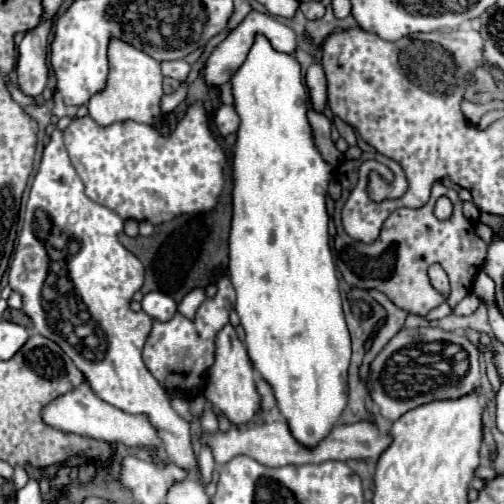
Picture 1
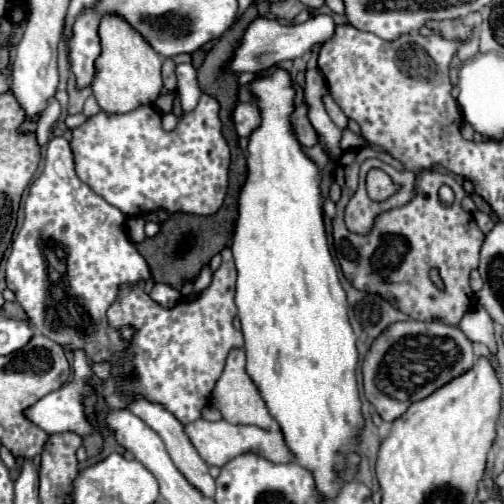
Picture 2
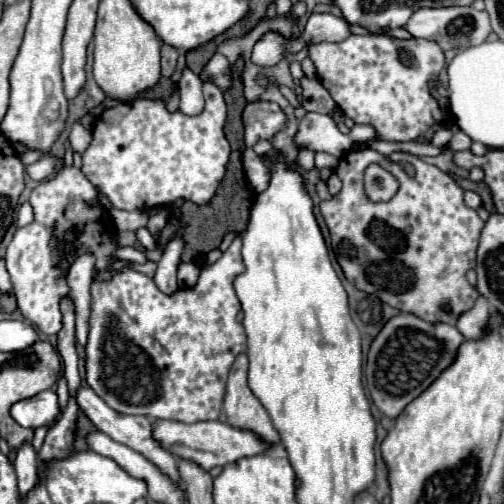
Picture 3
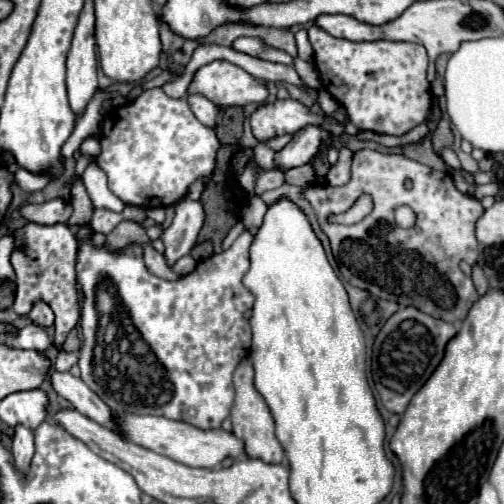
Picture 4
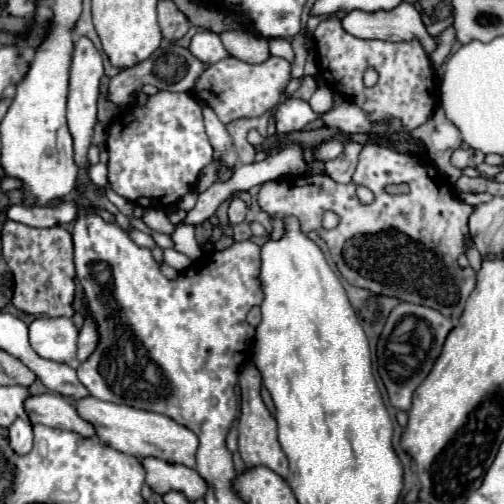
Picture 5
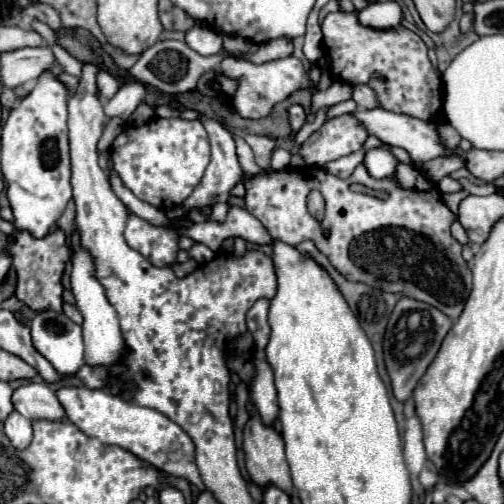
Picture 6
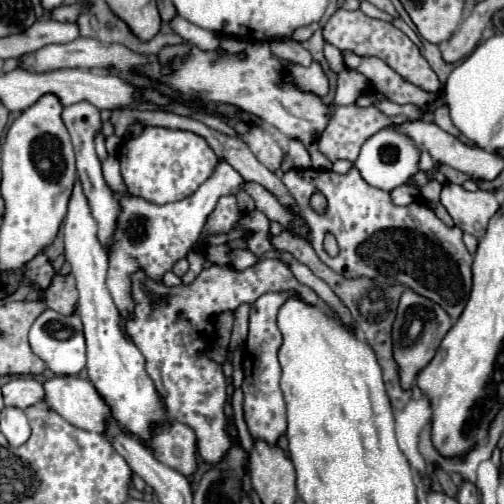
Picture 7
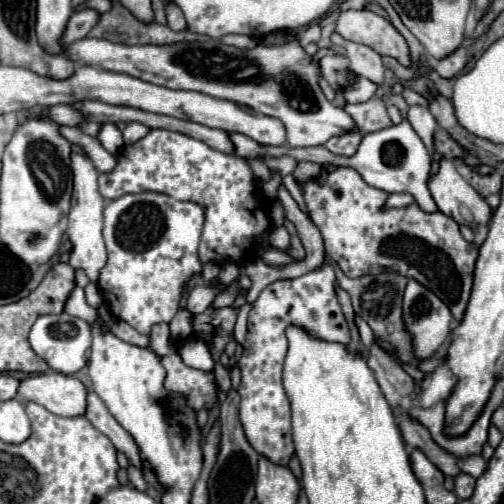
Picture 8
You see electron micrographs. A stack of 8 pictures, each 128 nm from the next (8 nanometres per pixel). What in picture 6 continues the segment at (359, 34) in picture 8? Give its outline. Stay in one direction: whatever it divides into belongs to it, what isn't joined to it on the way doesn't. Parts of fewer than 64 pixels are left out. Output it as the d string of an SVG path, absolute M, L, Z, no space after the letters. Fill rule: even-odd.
M332 12L322 22L322 34L326 54L332 58L332 74L352 86L370 84L384 110L420 120L430 120L440 110L442 80L426 54L426 44L412 30L406 30L404 26L388 30L364 28L356 12ZM378 76L384 76L386 80L380 80Z

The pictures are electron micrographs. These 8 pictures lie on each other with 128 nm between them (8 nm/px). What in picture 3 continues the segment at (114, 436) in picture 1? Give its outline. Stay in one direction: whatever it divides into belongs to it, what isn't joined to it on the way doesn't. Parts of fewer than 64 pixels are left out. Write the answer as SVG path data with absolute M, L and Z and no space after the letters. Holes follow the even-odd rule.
M92 252L80 254L68 272L70 296L76 304L76 340L80 344L88 338L88 316L90 316L90 284L94 278L96 256ZM44 390L28 400L18 400L10 408L10 416L24 428L38 428L54 422L58 414L58 396L52 390Z

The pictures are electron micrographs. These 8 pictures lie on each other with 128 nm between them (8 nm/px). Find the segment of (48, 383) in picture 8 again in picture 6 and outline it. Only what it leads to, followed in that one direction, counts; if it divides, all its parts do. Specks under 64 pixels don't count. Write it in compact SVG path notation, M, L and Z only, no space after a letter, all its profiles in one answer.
M62 386L56 390L56 396L60 404L64 406L66 418L76 424L84 434L100 440L102 444L120 446L132 454L136 454L140 460L152 464L154 468L174 476L184 478L190 484L196 484L201 493L206 490L200 478L200 472L194 470L194 442L190 436L168 416L138 406L136 402L128 402L116 394L110 394L108 390L94 390L88 386Z

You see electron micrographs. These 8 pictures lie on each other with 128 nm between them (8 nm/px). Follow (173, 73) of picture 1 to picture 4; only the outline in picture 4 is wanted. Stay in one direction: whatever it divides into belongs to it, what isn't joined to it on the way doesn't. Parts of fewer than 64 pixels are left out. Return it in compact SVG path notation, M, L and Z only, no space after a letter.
M192 94L192 96L188 96L188 102L190 102L190 108L192 108L194 116L204 126L210 126L210 128L218 126L218 110L216 110L216 106L208 98L204 98L200 94Z

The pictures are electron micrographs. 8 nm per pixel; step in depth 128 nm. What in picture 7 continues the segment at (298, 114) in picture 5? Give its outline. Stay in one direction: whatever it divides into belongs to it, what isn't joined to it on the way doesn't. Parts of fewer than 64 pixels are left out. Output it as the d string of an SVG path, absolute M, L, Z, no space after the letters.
M290 140L288 156L294 160L296 168L310 168L310 154L298 140Z

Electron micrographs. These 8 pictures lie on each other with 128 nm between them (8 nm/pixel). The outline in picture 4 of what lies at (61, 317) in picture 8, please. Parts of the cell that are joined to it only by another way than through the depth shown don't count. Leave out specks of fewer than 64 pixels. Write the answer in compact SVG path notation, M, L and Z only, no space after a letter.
M28 324L24 326L18 336L8 338L8 344L12 348L24 348L24 350L36 350L40 354L46 354L46 350L52 346L52 340L48 336L48 332L38 326L38 324Z

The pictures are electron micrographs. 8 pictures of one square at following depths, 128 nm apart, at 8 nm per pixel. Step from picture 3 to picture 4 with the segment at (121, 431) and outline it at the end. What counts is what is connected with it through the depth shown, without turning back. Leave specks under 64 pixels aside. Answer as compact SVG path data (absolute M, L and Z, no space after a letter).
M50 370L50 382L52 388L66 398L78 412L82 412L84 416L92 418L94 422L116 430L116 422L112 420L112 410L76 376L72 376L70 372L58 372L58 370Z

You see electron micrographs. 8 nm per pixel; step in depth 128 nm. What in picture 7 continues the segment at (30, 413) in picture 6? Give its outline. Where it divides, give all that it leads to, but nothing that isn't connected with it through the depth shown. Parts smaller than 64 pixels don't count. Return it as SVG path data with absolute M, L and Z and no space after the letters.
M14 378L2 386L2 398L6 406L24 410L44 400L44 388L34 378Z

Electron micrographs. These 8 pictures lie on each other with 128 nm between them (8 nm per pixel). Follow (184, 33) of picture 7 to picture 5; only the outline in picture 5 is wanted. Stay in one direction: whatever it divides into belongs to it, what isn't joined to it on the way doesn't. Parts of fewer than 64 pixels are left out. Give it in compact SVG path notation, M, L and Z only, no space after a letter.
M210 30L198 32L198 34L192 36L190 52L192 52L198 60L202 60L202 62L206 62L206 64L214 64L214 62L218 62L218 60L222 60L222 58L228 56L226 48L224 48L222 42L220 42L220 36L218 36L216 32L210 32Z

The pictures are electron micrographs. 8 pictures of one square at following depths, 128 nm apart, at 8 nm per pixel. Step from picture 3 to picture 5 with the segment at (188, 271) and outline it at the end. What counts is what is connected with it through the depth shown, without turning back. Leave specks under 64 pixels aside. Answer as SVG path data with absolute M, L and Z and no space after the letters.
M166 248L166 250L164 250L164 262L166 262L168 266L176 268L178 272L180 272L180 270L186 270L186 268L190 266L190 258L184 256L182 252L176 252L174 248Z

